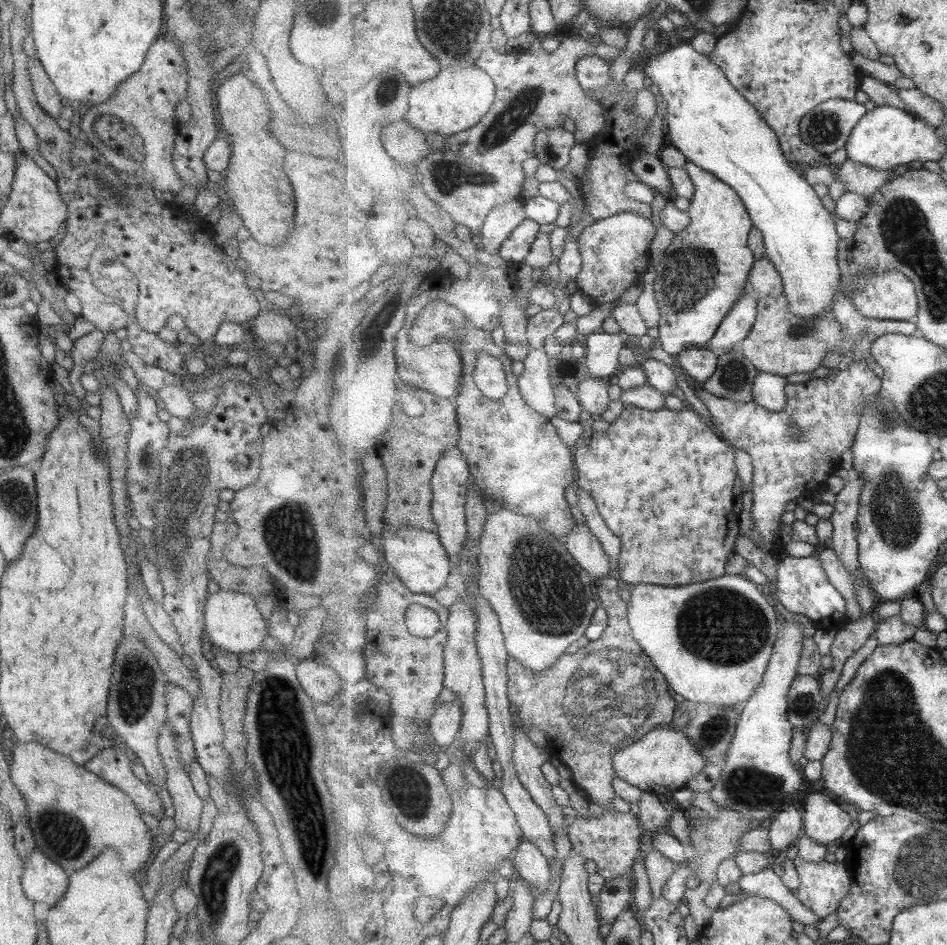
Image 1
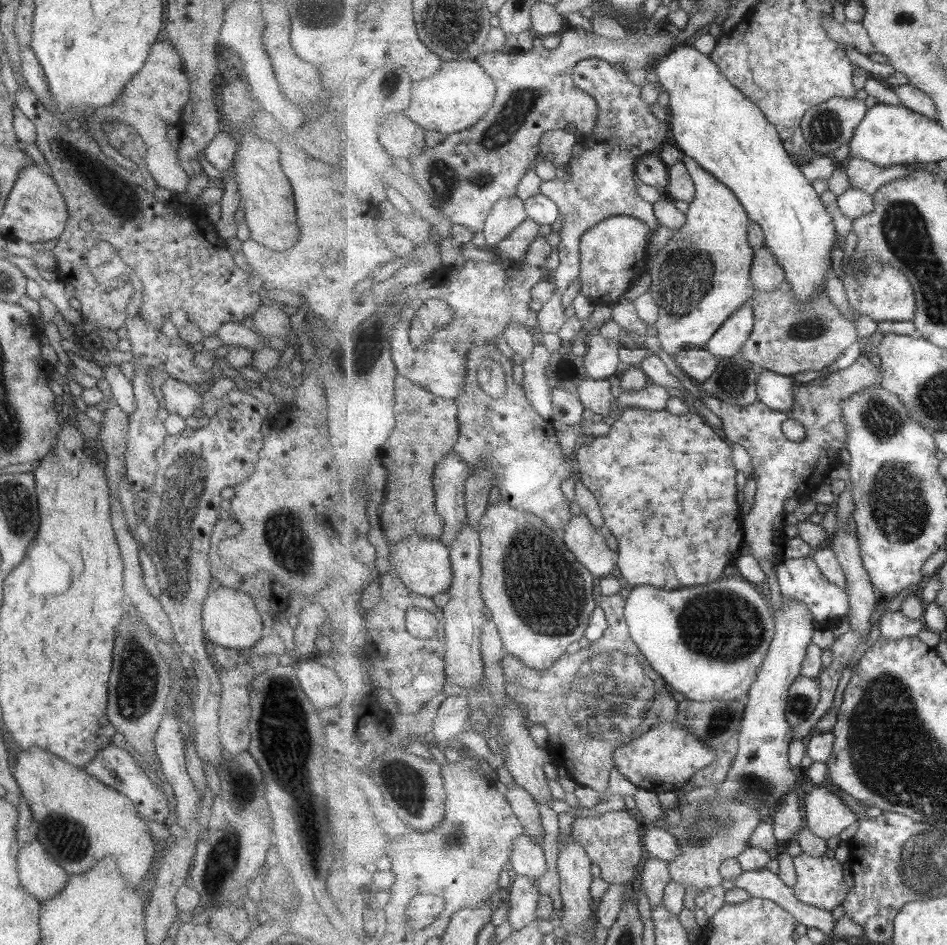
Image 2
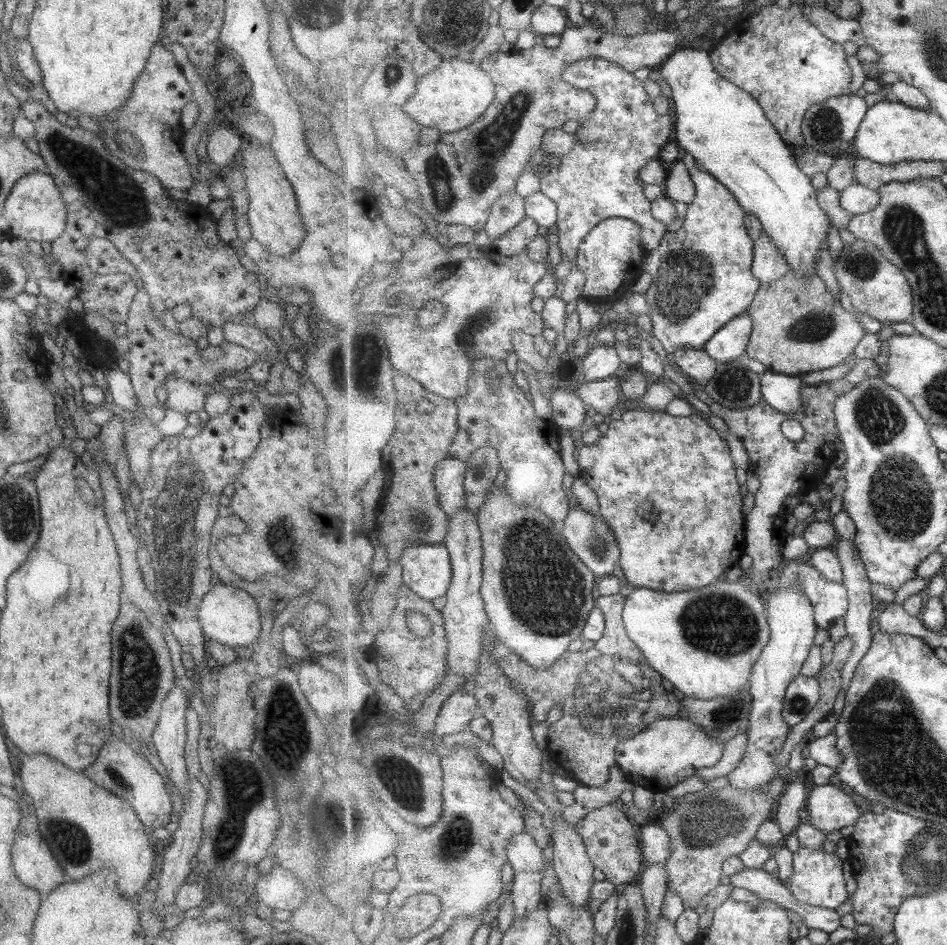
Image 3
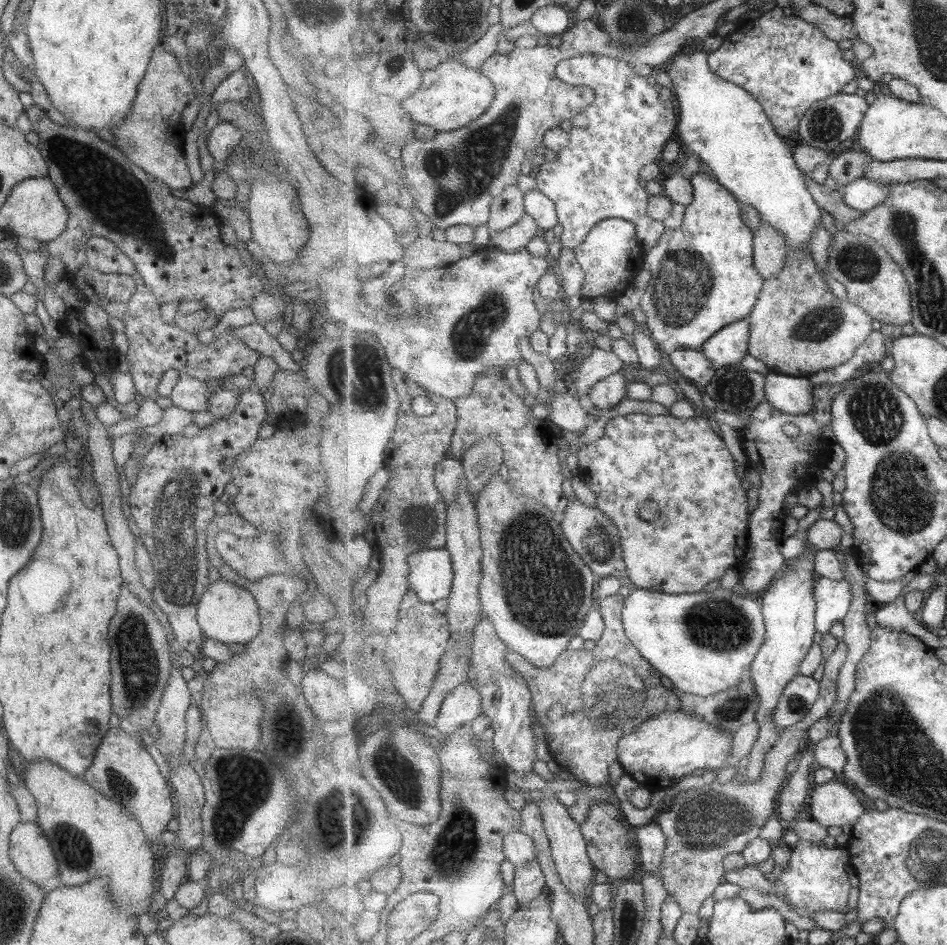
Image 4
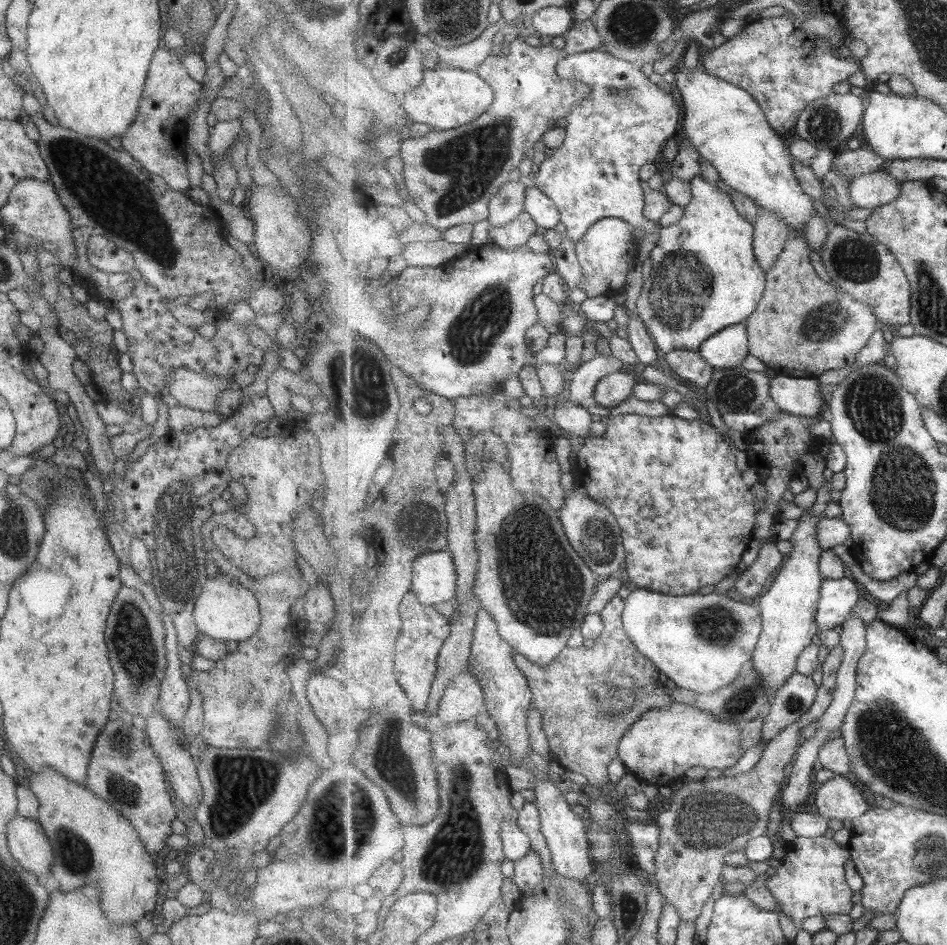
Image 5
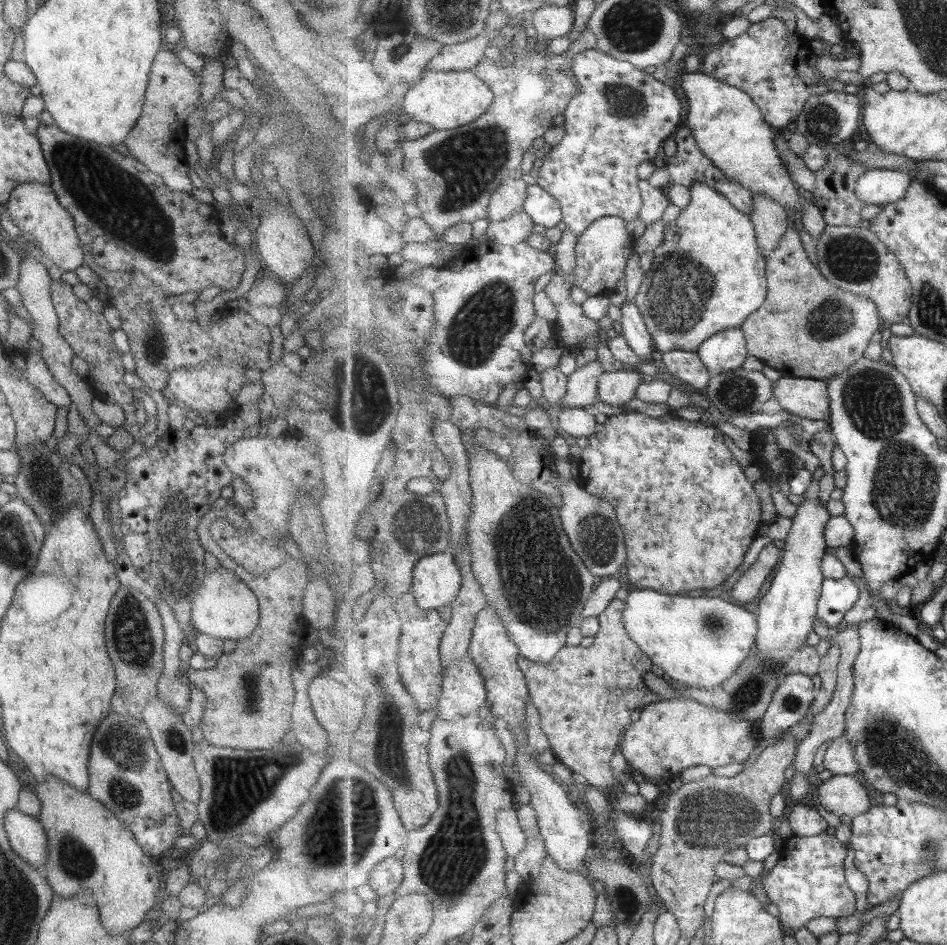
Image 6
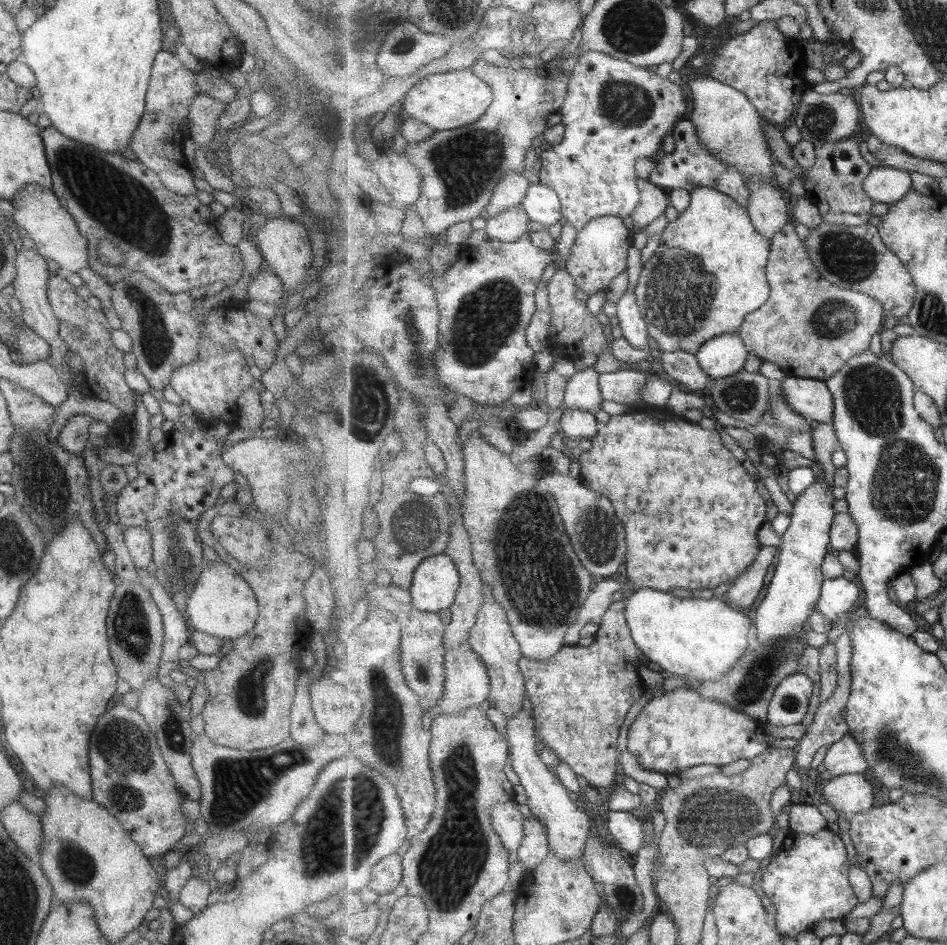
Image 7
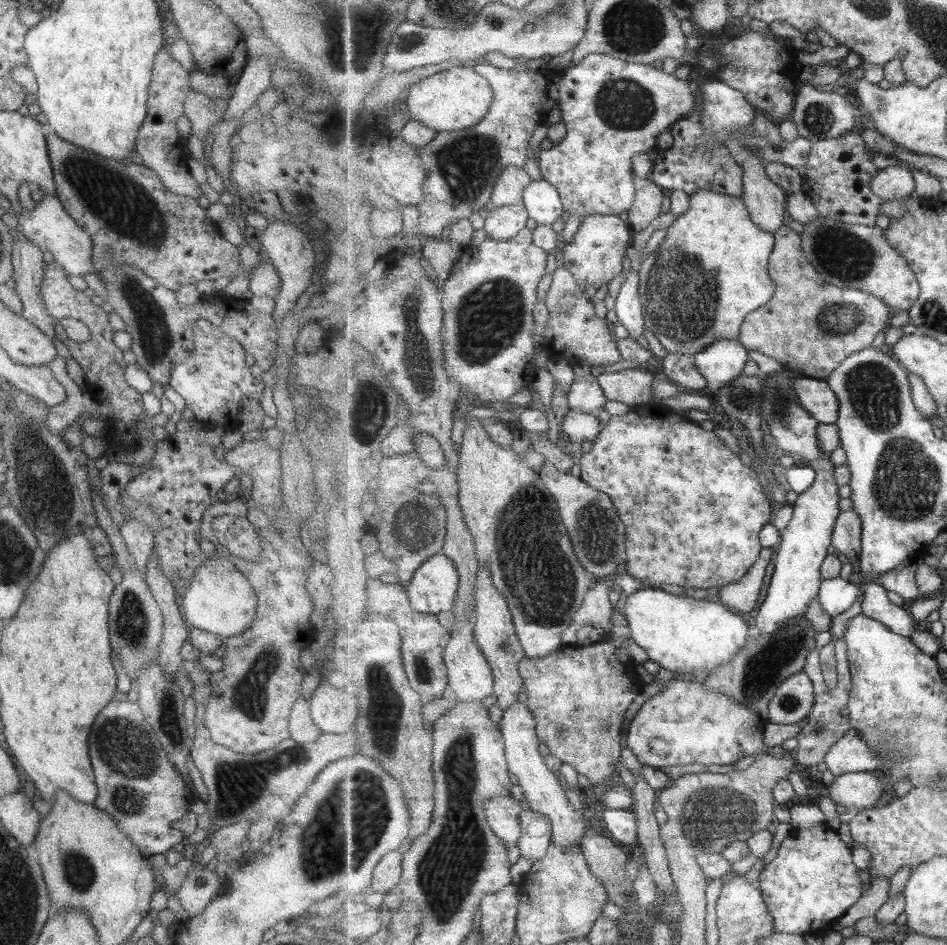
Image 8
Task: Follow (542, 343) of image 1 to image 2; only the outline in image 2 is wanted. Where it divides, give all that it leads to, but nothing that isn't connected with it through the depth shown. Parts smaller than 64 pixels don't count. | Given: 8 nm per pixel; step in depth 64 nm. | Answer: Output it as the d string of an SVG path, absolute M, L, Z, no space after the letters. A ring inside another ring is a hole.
M589 58L579 62L574 70L575 84L578 84L579 88L582 88L585 92L590 93L591 96L596 98L599 103L600 115L597 128L581 143L584 150L580 154L573 155L571 164L566 168L566 179L563 181L555 177L553 180L545 181L542 184L542 194L559 205L562 212L561 215L564 218L564 226L561 229L561 240L559 243L560 263L555 275L552 276L557 286L557 291L538 312L537 324L540 331L535 334L536 340L554 338L557 330L567 322L562 297L563 292L580 276L582 267L580 244L585 231L599 224L599 222L607 217L619 215L634 216L636 219L643 220L644 223L647 223L652 228L652 232L657 228L657 224L660 224L654 211L654 205L645 202L645 199L637 195L635 191L635 186L637 186L635 175L637 175L637 164L643 157L651 153L659 153L663 147L662 142L667 140L667 134L669 134L669 130L671 131L671 126L669 122L661 122L654 115L641 96L641 86L633 84L625 72L615 70L614 66L615 64L609 61Z

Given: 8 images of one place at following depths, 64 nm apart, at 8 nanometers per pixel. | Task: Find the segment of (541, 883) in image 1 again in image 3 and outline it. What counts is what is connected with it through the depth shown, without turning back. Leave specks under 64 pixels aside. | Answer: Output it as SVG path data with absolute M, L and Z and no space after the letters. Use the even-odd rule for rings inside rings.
M528 832L515 835L510 838L508 844L509 864L515 873L543 873L545 864L545 854L543 849L536 843L535 837Z

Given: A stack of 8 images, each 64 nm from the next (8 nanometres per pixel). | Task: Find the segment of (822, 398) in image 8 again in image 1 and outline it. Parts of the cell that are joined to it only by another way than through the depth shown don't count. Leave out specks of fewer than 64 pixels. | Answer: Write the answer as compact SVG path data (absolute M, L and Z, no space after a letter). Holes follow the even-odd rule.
M760 372L753 384L753 401L770 412L781 412L787 401L787 380L770 372Z

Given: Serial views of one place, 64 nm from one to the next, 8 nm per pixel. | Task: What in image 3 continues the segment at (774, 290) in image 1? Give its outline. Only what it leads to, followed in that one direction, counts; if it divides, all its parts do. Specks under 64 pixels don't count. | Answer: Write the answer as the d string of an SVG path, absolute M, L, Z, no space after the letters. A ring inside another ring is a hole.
M766 233L754 243L753 271L762 285L777 282L790 272L790 266L784 254Z

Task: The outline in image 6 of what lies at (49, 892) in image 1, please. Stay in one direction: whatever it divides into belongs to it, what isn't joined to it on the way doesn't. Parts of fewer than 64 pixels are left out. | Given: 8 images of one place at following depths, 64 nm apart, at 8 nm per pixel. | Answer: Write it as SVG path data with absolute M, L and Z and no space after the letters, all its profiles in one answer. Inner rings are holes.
M11 808L4 816L4 831L12 851L25 864L40 869L48 857L45 831L35 816Z

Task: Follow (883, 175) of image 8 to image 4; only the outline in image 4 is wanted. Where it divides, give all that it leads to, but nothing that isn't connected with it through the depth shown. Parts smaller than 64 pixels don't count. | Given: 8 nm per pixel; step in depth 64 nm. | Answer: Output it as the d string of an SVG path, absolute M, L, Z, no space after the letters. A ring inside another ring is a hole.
M859 178L845 187L844 201L859 212L869 212L883 204L891 195L891 184L883 186L868 178Z

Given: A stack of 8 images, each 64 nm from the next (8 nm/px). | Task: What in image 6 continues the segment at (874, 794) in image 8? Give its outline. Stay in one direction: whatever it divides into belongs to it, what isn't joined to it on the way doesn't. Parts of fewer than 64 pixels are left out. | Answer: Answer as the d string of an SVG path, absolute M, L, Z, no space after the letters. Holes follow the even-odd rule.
M832 775L821 783L817 797L819 806L837 816L851 819L861 816L873 806L865 786L854 775Z

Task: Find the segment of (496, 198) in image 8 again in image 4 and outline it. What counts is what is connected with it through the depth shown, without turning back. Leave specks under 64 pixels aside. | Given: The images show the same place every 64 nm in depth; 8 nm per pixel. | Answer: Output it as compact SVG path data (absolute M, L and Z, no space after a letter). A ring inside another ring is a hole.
M518 185L507 187L491 206L489 232L503 232L526 215L526 196Z

